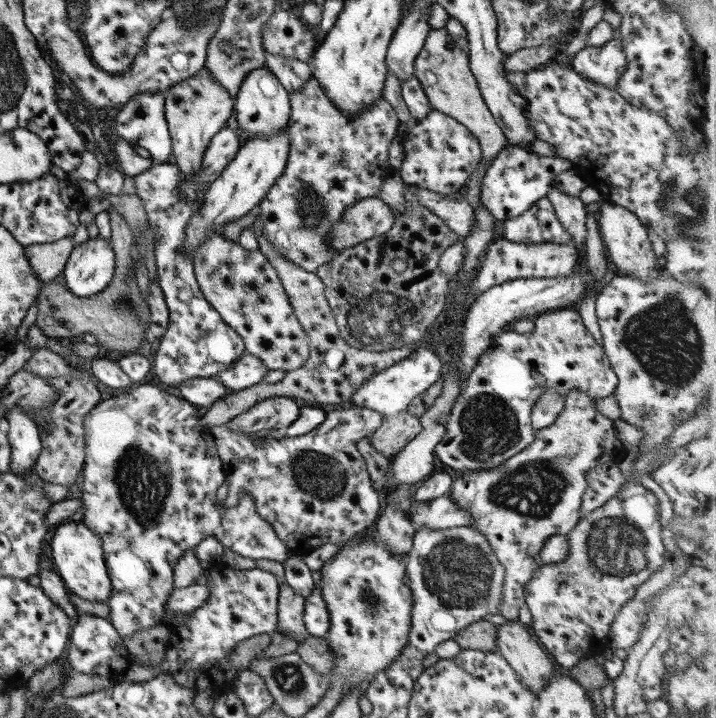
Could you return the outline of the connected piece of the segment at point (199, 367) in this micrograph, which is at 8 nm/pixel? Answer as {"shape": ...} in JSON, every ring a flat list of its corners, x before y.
{"shape":[[172,162,154,163,147,170,132,176,135,194,140,198,147,222,156,232,153,247,158,286,168,310,168,324,153,358,153,372,163,384,175,387,190,378,213,379,245,353,242,339,221,321,216,310,203,299,192,271,191,259,184,254,184,230,193,208,182,196,182,176]]}

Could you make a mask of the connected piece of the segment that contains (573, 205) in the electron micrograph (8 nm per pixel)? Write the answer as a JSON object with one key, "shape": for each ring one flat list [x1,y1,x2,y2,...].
{"shape":[[550,184,546,197,554,208,557,220,570,236,571,245,578,252,583,251,586,241,585,204,578,197,562,194,558,188,554,188,554,184]]}

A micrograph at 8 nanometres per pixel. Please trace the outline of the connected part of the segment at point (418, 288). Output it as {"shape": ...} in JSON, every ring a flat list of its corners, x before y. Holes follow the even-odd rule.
{"shape":[[405,184,402,195,406,202,406,211,392,209,394,221,390,229,384,232,385,236,369,238,353,247,344,248,329,262,318,266,312,272,323,283,323,295,331,307,339,337,345,340,345,344,357,350,379,352,421,340,426,330,442,312,448,298,453,280,448,279,439,270,438,262,441,253,459,236,446,225,445,221,417,200,415,191,416,185],[377,238,379,240,385,238,383,246,377,244],[393,258,403,258,406,262,406,269,403,272,393,274,393,268,389,266],[377,292,391,294,395,300,379,300]]}

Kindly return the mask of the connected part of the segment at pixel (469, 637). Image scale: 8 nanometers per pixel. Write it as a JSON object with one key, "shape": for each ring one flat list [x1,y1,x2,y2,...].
{"shape":[[475,621,455,633,452,638,461,649,480,651,496,650,496,626,488,621]]}

